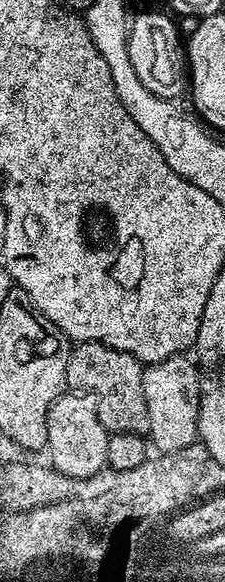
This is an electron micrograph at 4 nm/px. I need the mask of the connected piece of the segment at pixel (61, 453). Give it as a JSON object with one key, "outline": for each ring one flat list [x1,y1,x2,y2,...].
{"outline":[[66,392,52,404,48,416,48,440,46,450,50,454,50,462,59,470,63,479,91,478,107,469,108,440,110,434,100,424,98,402,92,394]]}

